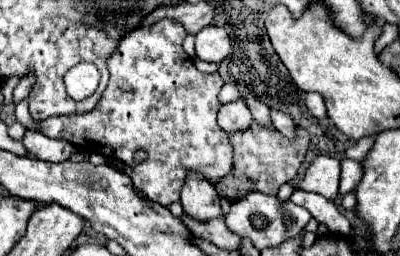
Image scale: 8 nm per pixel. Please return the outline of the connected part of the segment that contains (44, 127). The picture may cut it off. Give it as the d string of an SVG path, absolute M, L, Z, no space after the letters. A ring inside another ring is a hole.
M160 20L150 28L136 28L120 40L118 50L108 58L110 82L94 110L86 114L54 116L44 122L36 122L28 112L28 100L22 100L16 106L16 120L24 128L40 124L40 132L44 132L48 138L60 138L80 150L98 152L106 158L124 162L132 168L134 188L148 200L162 206L170 206L172 202L180 200L180 188L184 184L184 176L190 170L202 172L208 182L216 184L232 170L232 146L228 142L228 134L216 124L216 114L220 108L218 92L222 88L222 78L220 74L204 74L194 66L192 58L182 48L184 38L186 30L176 20ZM138 148L144 148L148 152L148 160L142 164L134 162L134 152Z

